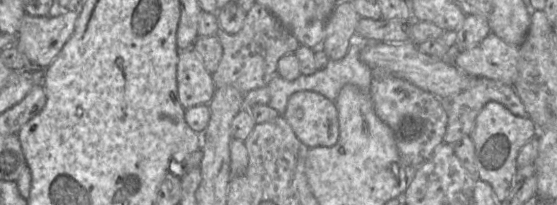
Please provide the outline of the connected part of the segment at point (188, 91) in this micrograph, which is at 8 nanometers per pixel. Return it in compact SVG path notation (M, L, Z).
M192 46L178 52L176 80L179 100L185 109L197 105L206 105L214 96L216 85L212 74L205 69L202 60Z

